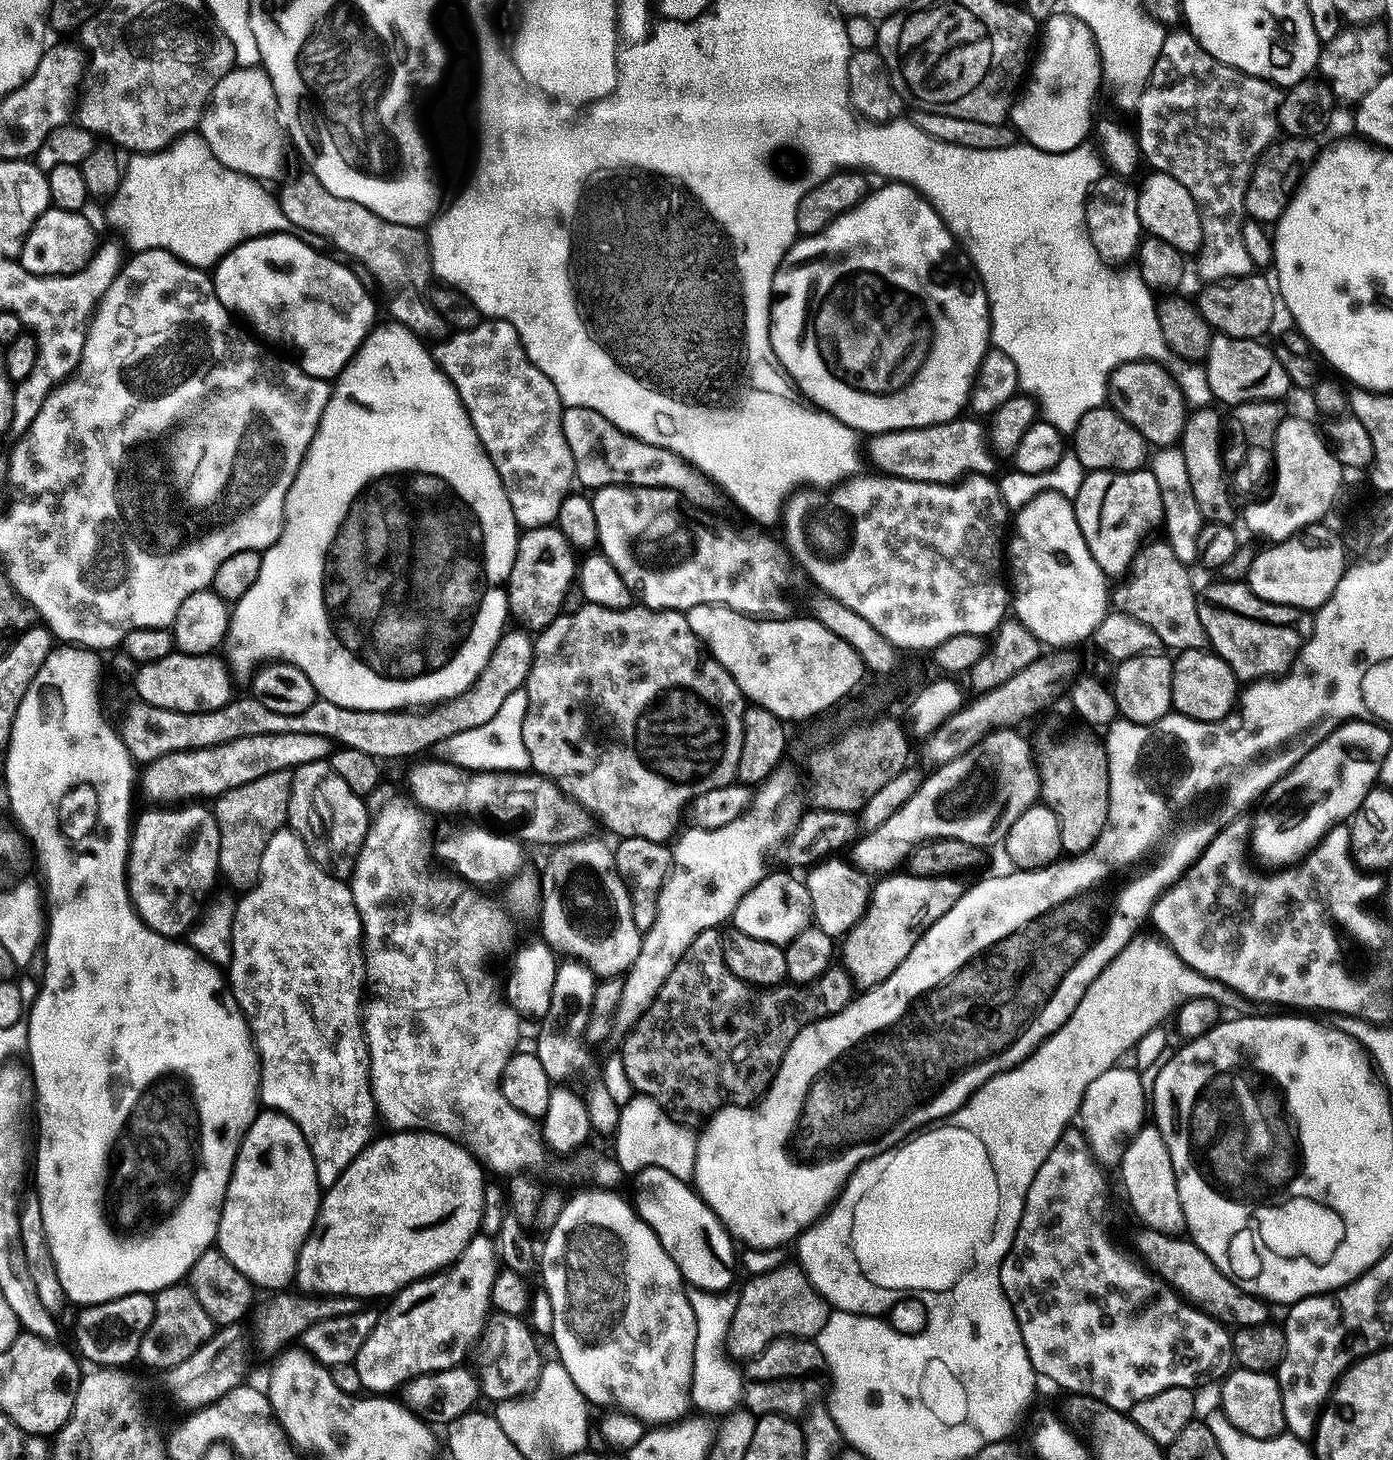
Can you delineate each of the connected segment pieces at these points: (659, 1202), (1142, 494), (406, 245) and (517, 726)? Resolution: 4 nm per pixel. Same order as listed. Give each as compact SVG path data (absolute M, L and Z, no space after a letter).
M644 1168L641 1172L635 1173L634 1180L636 1180L635 1210L646 1222L646 1226L654 1230L658 1242L662 1242L662 1250L666 1250L666 1254L674 1258L674 1266L678 1266L685 1282L702 1292L727 1293L731 1289L728 1287L736 1280L737 1245L733 1237L728 1235L728 1229L724 1227L723 1222L713 1214L711 1206L685 1181L674 1178L661 1168Z
M1151 470L1138 472L1088 472L1078 494L1071 501L1073 512L1077 516L1078 527L1086 540L1090 554L1107 577L1119 577L1127 571L1136 556L1136 549L1141 545L1144 531L1164 515L1162 494L1158 494L1158 482Z
M304 170L301 176L292 176L278 191L278 199L282 206L282 214L286 214L289 225L293 229L301 228L318 234L321 241L333 244L340 252L348 255L349 261L357 260L362 266L367 266L376 279L379 291L388 295L388 308L392 311L391 319L397 324L403 324L411 332L421 337L445 335L444 319L434 311L428 302L428 289L432 276L432 262L428 259L428 246L420 228L402 226L398 222L386 222L386 218L378 218L374 210L366 210L366 206L358 206L358 202L350 202L346 198L338 198L318 182L318 178L311 171Z
M521 690L510 694L498 714L490 718L490 722L482 722L482 726L474 726L470 730L462 730L448 740L443 741L443 759L459 768L467 768L472 772L527 772L531 769L530 754L526 754L526 742L522 742L522 722L526 718L528 705L527 691Z

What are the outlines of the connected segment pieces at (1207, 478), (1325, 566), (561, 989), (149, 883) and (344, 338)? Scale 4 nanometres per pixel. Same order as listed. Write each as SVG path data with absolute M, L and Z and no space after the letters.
M1213 407L1197 408L1187 413L1184 421L1184 432L1180 435L1178 446L1186 458L1186 471L1190 474L1190 487L1194 490L1194 499L1198 502L1198 510L1204 515L1205 521L1213 524L1231 525L1232 521L1232 502L1228 498L1230 493L1229 481L1225 478L1226 469L1224 457L1222 455L1222 424L1220 428L1220 416L1213 411Z
M1324 526L1304 535L1291 536L1289 540L1277 540L1257 551L1246 583L1249 590L1263 600L1315 610L1331 598L1338 582L1344 577L1344 550L1345 545L1340 545L1339 538L1331 536Z
M568 958L557 963L550 1006L539 1021L540 1033L537 1034L534 1045L538 1062L542 1062L542 1070L546 1070L548 1079L553 1082L570 1082L566 1080L582 1075L584 1067L592 1060L588 1053L590 1043L587 1039L587 1026L597 983L598 977L579 960Z
M192 802L187 806L156 806L153 812L144 812L135 819L134 831L132 833L132 847L128 856L128 892L132 895L132 904L136 912L150 925L152 929L163 936L173 938L183 937L192 931L194 925L201 919L200 911L204 908L204 903L208 900L208 895L212 892L212 887L218 881L220 871L220 831L216 821L215 811L211 807L203 808L203 803Z
M295 234L259 236L242 242L224 255L220 263L215 265L211 278L218 302L222 302L222 306L226 306L237 317L245 316L252 323L251 331L257 337L265 341L273 340L268 341L273 345L285 344L293 348L296 351L294 360L300 369L314 378L331 381L350 363L352 355L372 331L376 304L372 301L373 293L367 292L362 282L354 278L347 263L339 264L322 253L306 246L306 242L299 240Z

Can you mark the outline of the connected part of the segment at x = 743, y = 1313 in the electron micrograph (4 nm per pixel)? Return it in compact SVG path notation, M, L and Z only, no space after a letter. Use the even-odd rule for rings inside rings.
M793 1266L793 1268L772 1268L769 1272L764 1272L761 1276L756 1276L748 1285L745 1286L741 1292L738 1292L736 1296L736 1309L734 1310L734 1318L730 1322L730 1330L728 1331L728 1342L726 1345L726 1352L733 1361L747 1362L752 1359L753 1356L757 1356L761 1350L766 1347L770 1342L780 1339L781 1336L790 1336L793 1338L815 1338L816 1335L822 1330L822 1326L830 1315L830 1305L824 1297L818 1294L818 1290L808 1280L808 1275L805 1274L804 1269L799 1266Z

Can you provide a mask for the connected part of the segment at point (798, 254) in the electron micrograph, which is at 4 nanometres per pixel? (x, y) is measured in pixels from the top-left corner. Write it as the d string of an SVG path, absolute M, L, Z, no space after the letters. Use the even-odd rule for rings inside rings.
M899 182L885 183L881 192L869 191L856 207L842 214L830 226L826 226L813 236L800 236L788 249L784 261L772 279L772 301L770 313L770 338L772 349L781 369L793 381L801 397L815 407L838 418L846 426L860 434L877 432L897 432L903 428L925 428L931 424L941 424L955 420L965 411L972 383L978 374L978 366L990 347L990 321L988 319L988 299L984 285L974 275L968 257L952 239L952 233L944 225L944 220L915 188Z

